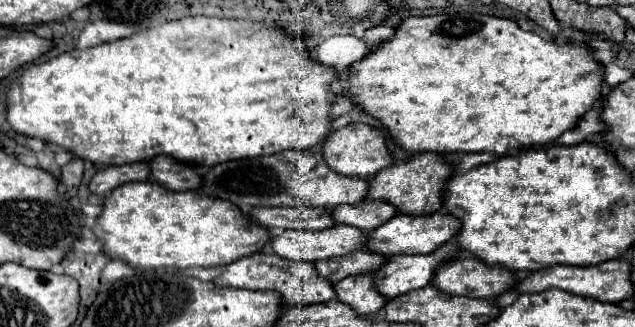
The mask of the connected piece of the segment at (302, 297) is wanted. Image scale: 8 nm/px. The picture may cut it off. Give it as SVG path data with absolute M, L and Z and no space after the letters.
M258 251L254 255L242 257L234 263L230 263L222 275L214 279L214 285L218 287L232 287L232 289L250 289L250 291L276 291L282 295L282 305L312 305L312 303L326 303L334 299L332 283L326 279L320 279L314 263L296 263L288 259L280 259L278 255L272 255L270 251Z

